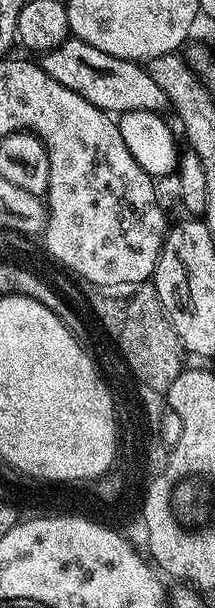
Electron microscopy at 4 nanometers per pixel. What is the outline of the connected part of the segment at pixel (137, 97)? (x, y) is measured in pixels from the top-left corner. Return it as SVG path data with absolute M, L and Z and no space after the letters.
M68 37L57 48L46 51L42 55L41 65L45 72L49 72L49 76L53 76L53 80L57 80L57 84L73 88L77 96L85 96L89 104L112 116L142 110L163 112L168 109L165 92L161 92L153 76L149 76L146 65L109 56L109 52L101 52L101 48L93 48L93 44L85 44L79 38Z

